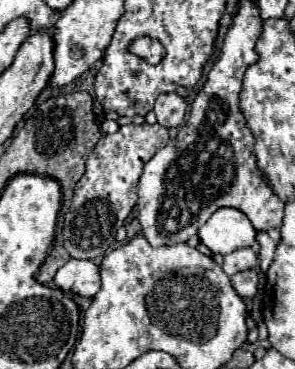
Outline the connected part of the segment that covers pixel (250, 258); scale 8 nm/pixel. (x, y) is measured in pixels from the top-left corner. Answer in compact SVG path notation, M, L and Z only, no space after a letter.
M241 248L241 250L235 250L227 256L223 256L223 272L225 274L237 274L241 270L251 270L257 266L257 256L251 248Z

